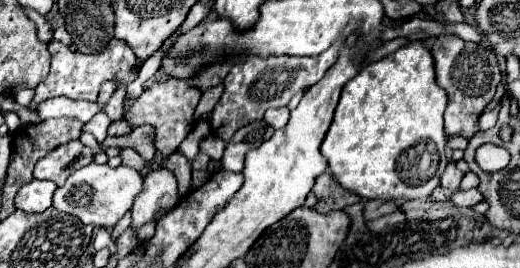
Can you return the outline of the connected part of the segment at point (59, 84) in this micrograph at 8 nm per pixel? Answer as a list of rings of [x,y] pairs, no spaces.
[[[113,39],[99,55],[83,55],[83,53],[73,53],[67,45],[59,41],[49,43],[49,53],[51,53],[51,73],[39,83],[35,89],[35,99],[31,101],[31,109],[37,107],[37,103],[49,99],[49,97],[69,97],[69,99],[85,99],[85,101],[95,101],[99,95],[99,85],[107,79],[119,79],[119,85],[131,83],[137,73],[133,73],[137,65],[135,53],[127,47],[125,41]]]

